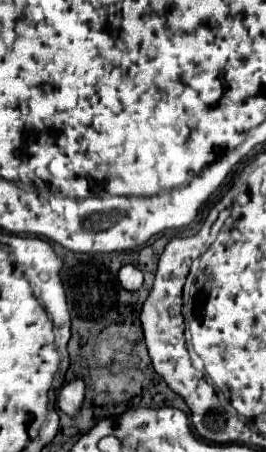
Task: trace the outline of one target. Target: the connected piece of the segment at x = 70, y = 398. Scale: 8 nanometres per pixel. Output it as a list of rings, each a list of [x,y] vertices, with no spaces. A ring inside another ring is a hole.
[[[75,379],[59,389],[59,409],[69,417],[81,411],[83,399],[85,399],[85,383],[81,379]]]

